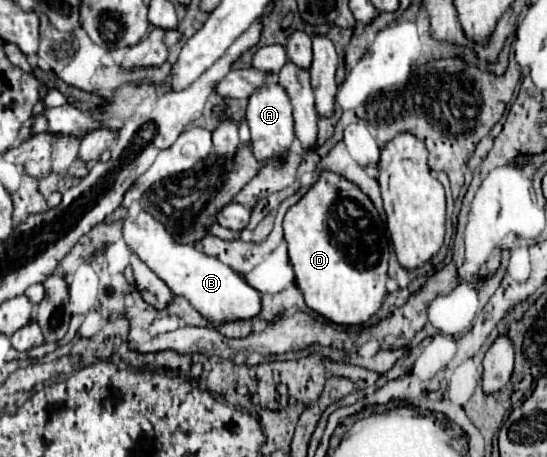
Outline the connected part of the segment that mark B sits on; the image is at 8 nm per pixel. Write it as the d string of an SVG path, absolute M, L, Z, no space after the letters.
M141 211L135 217L127 217L123 223L123 237L127 247L139 255L139 259L161 279L175 295L183 295L191 305L213 323L231 319L249 319L259 313L259 291L245 283L231 267L201 253L195 245L185 245L173 237L151 213Z

